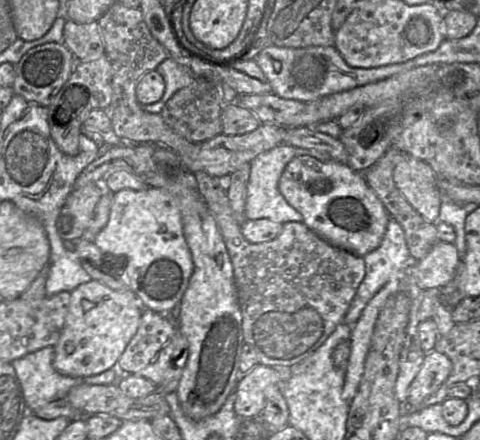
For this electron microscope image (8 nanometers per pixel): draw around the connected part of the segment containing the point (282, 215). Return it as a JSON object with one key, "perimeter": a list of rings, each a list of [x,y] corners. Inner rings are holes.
{"perimeter":[[[282,143],[269,151],[259,154],[250,162],[250,176],[245,203],[246,220],[269,219],[281,224],[287,222],[303,223],[303,216],[285,200],[278,190],[279,179],[287,164],[293,158],[302,155],[311,156],[322,162],[332,161],[332,158],[325,152]]]}

